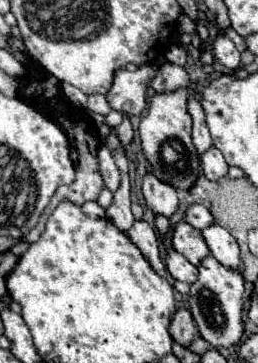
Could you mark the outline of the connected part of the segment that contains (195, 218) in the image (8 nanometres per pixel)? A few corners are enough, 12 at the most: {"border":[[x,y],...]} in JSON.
{"border":[[192,204],[184,220],[198,230],[214,224],[214,216],[202,204]]}

